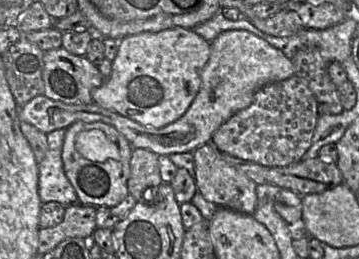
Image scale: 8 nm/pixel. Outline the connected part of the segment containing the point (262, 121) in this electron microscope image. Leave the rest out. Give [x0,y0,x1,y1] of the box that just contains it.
[210,75,318,167]

